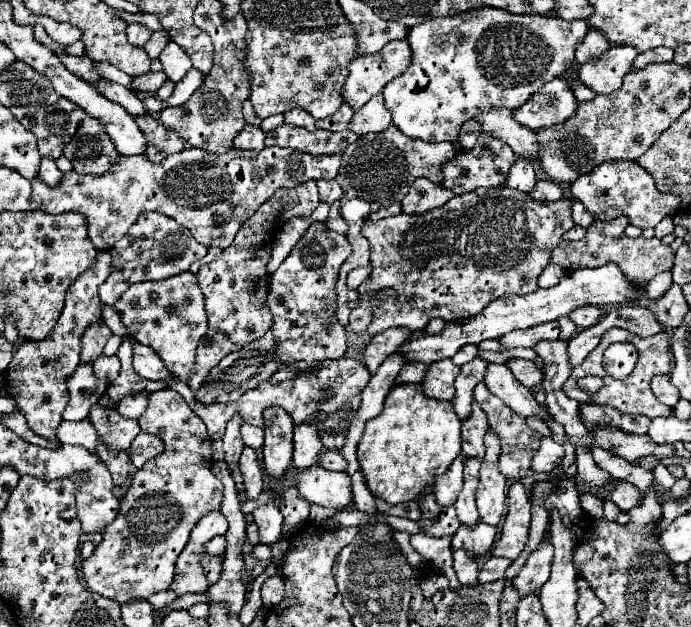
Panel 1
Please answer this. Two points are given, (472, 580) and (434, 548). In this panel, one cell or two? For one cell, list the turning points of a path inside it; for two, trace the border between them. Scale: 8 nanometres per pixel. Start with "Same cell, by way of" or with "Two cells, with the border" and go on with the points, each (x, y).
Two cells, with the border (452, 551), (454, 560), (453, 568), (456, 572), (460, 585)

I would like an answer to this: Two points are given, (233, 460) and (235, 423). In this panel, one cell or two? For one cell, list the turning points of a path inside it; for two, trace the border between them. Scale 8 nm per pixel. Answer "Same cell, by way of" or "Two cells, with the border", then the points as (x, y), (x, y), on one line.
Same cell, by way of (230, 444)

